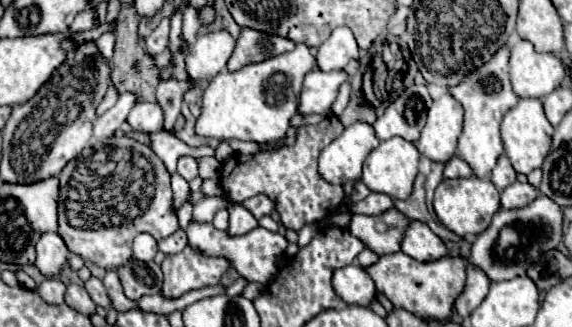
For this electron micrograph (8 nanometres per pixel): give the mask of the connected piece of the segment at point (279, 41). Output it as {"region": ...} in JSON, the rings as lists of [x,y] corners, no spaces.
{"region":[[[243,29],[241,37],[237,39],[237,47],[227,63],[229,71],[237,71],[249,63],[259,63],[269,57],[293,51],[295,43],[287,37],[281,35],[269,35],[269,33],[259,33],[255,29]]]}

